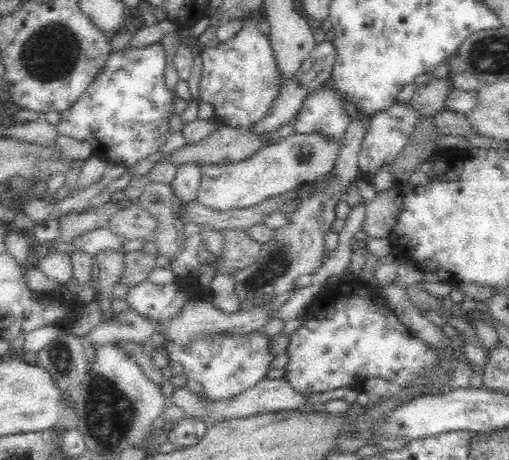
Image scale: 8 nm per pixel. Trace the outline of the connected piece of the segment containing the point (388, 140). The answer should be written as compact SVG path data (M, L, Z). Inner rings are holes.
M396 102L390 107L388 112L371 115L369 127L362 138L362 145L358 154L358 169L363 174L374 174L384 165L391 165L401 154L403 146L407 140L413 136L415 124L419 120L420 114L417 113L409 102Z

